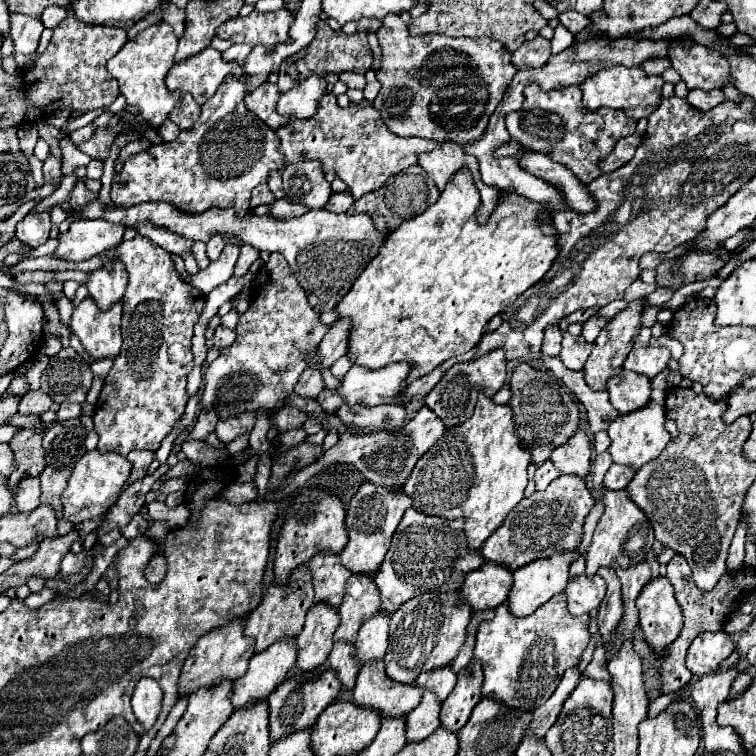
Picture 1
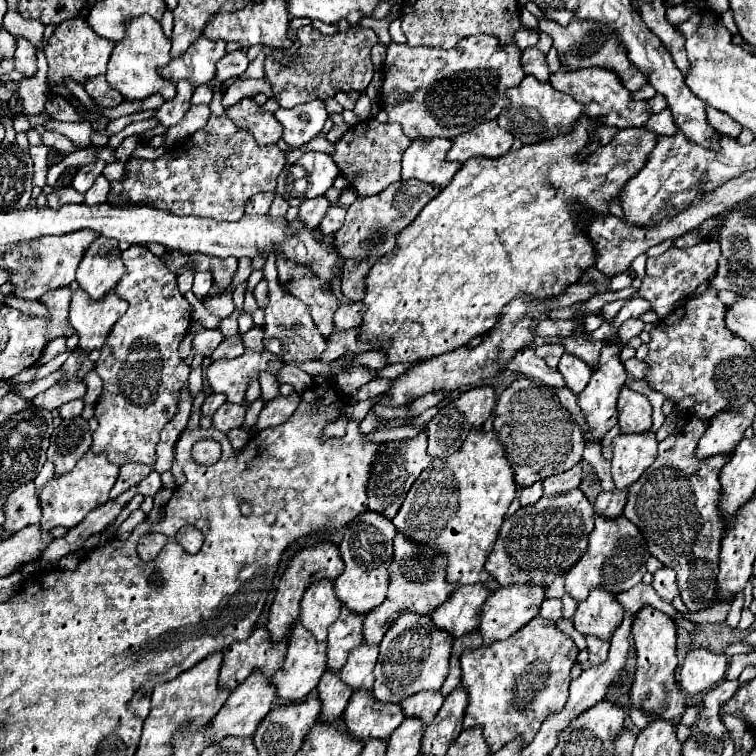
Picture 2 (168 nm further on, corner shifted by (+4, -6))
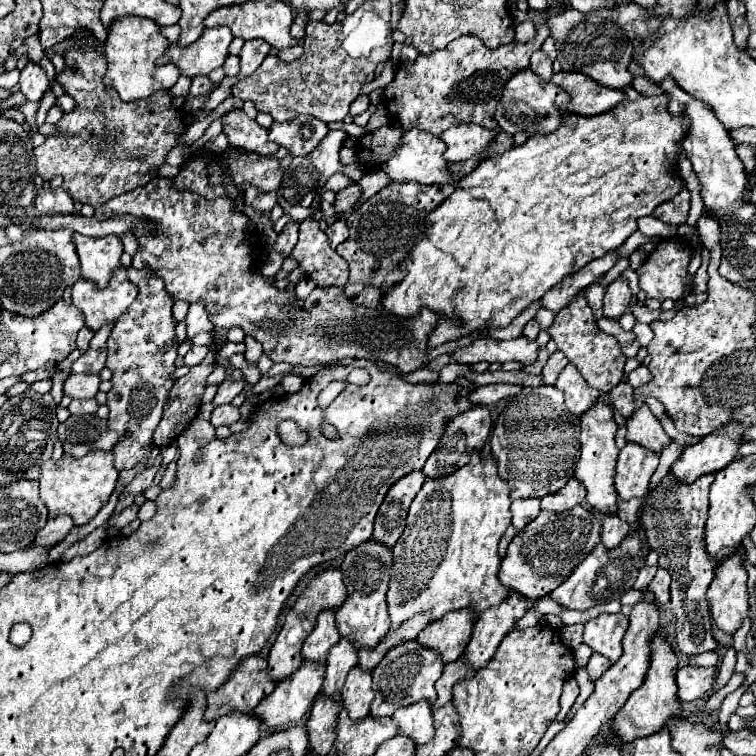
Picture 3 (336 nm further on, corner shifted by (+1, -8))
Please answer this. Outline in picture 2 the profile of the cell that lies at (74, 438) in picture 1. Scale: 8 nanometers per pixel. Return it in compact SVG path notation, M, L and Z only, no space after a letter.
M82 417L62 421L54 433L48 447L48 459L56 465L56 475L72 471L76 461L88 453L92 447L92 431L88 421Z

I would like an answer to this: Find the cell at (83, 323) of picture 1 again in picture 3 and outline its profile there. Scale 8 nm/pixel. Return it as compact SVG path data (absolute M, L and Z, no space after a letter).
M125 267L117 269L111 283L99 289L93 281L79 279L73 285L73 305L85 315L85 325L99 331L103 323L117 323L137 297L137 287L127 279Z

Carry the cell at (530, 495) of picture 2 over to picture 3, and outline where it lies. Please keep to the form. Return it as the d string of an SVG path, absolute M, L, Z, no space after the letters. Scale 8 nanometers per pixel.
M517 499L511 503L511 513L513 513L513 525L517 529L517 533L539 515L541 507L539 507L539 499Z

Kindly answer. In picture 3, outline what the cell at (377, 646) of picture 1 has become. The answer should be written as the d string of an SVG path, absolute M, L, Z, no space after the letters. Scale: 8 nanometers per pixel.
M353 667L347 675L347 681L343 685L341 697L343 705L349 711L351 719L361 719L369 715L369 705L373 699L373 689L371 689L371 671Z

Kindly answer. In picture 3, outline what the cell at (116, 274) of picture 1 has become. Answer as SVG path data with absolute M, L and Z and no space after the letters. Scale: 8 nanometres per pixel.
M75 233L73 243L77 245L81 261L81 277L95 281L97 287L105 287L111 281L113 271L121 267L121 239L117 235L85 237Z

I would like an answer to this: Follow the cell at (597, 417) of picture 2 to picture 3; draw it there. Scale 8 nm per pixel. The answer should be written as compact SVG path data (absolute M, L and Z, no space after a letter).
M599 391L599 399L595 401L595 407L591 411L585 411L581 417L581 459L575 467L575 477L585 485L587 489L587 501L591 507L595 507L601 513L615 511L615 485L613 485L613 475L615 475L615 461L617 461L617 445L615 445L615 433L617 433L617 423L613 421L613 405L609 399L609 393Z

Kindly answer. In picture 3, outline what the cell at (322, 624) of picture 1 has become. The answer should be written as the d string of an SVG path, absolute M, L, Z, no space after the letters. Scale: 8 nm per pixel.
M303 659L301 667L295 673L291 673L287 679L279 681L275 691L271 695L267 695L267 699L263 699L263 703L259 703L259 707L255 707L253 713L271 727L285 727L289 723L297 723L311 709L315 697L321 691L323 671L325 671L325 663L311 663L311 661Z

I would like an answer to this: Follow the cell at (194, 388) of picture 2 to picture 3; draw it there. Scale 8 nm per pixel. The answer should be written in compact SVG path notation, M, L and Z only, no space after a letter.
M227 341L219 351L217 351L217 361L223 361L223 359L229 359L233 353L237 353L237 351L245 351L246 347L243 343L231 343L231 341Z

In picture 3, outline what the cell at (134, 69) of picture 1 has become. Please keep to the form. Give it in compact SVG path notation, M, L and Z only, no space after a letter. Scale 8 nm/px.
M123 17L113 21L109 27L109 37L105 41L105 59L107 59L107 73L103 83L113 87L123 101L137 101L149 97L155 91L171 89L177 79L179 71L173 63L157 65L155 59L163 57L169 49L167 37L161 33L161 27L145 17Z

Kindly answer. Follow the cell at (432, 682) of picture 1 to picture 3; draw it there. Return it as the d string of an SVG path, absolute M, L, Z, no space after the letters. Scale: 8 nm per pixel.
M427 699L395 711L393 719L399 723L399 733L411 737L417 745L433 739L433 705Z

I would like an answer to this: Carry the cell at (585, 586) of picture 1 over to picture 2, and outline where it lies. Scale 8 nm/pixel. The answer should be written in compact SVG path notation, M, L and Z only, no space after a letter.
M592 589L586 601L578 603L574 615L574 627L582 635L594 635L602 641L610 641L612 633L624 619L622 605L604 589Z

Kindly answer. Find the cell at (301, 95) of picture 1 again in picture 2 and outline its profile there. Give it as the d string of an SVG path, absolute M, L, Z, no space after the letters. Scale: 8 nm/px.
M310 101L292 109L278 109L274 117L284 127L282 139L292 147L300 147L312 141L322 131L328 113L322 101Z

